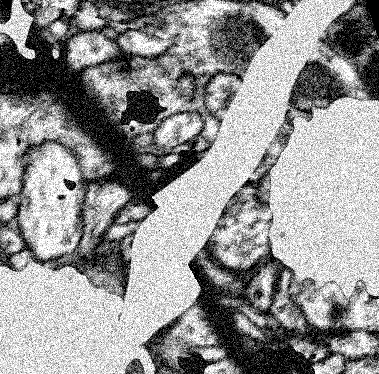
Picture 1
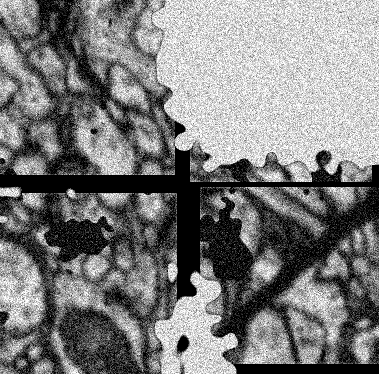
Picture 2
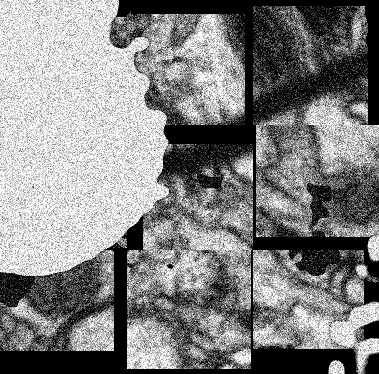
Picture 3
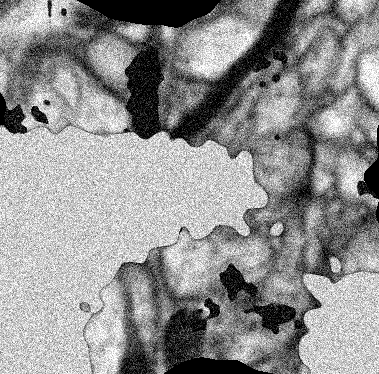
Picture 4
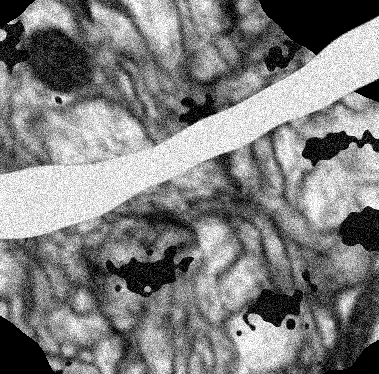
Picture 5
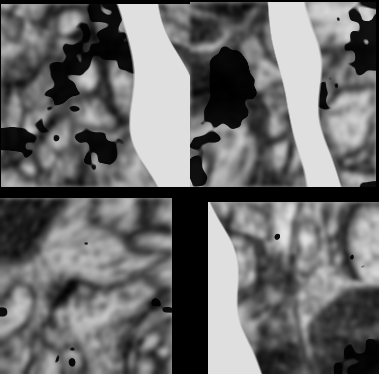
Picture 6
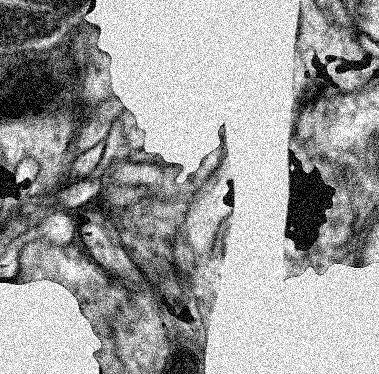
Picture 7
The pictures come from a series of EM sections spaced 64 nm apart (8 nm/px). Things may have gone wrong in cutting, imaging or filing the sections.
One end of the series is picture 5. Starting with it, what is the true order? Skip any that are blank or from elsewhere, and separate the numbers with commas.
5, 4, 1, 2, 3, 7, 6

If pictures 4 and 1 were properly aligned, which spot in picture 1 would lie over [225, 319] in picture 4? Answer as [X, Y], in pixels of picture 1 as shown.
[298, 93]

